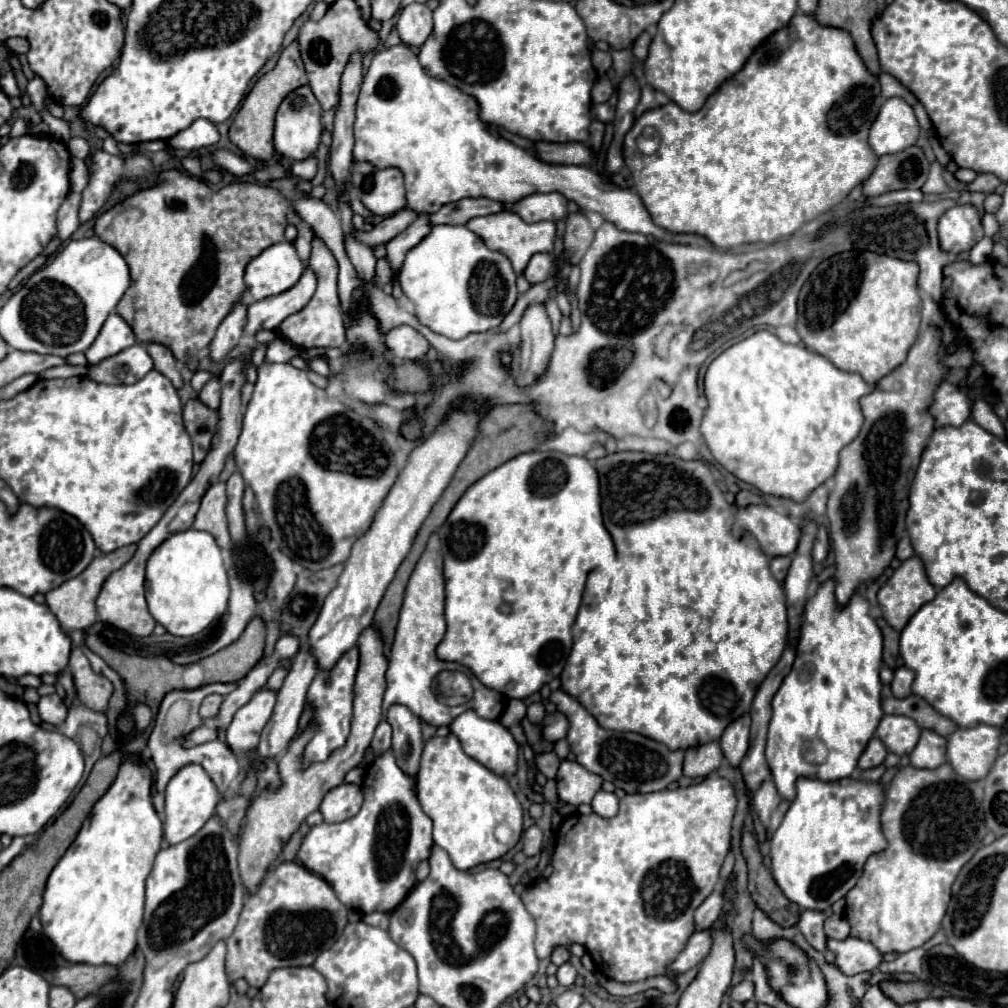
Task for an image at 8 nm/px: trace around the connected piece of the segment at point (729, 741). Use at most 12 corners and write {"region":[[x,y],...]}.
{"region":[[749,714],[725,728],[721,750],[733,766],[749,750]]}

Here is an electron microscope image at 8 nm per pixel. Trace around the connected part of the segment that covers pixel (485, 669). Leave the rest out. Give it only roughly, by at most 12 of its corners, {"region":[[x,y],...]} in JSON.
{"region":[[521,454],[439,528],[445,662],[527,698],[615,562],[595,466]]}

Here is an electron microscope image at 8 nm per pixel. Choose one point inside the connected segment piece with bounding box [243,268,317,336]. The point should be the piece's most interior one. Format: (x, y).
(267, 314)

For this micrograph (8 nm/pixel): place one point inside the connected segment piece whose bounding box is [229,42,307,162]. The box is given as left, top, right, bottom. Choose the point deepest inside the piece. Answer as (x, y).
(252, 130)

